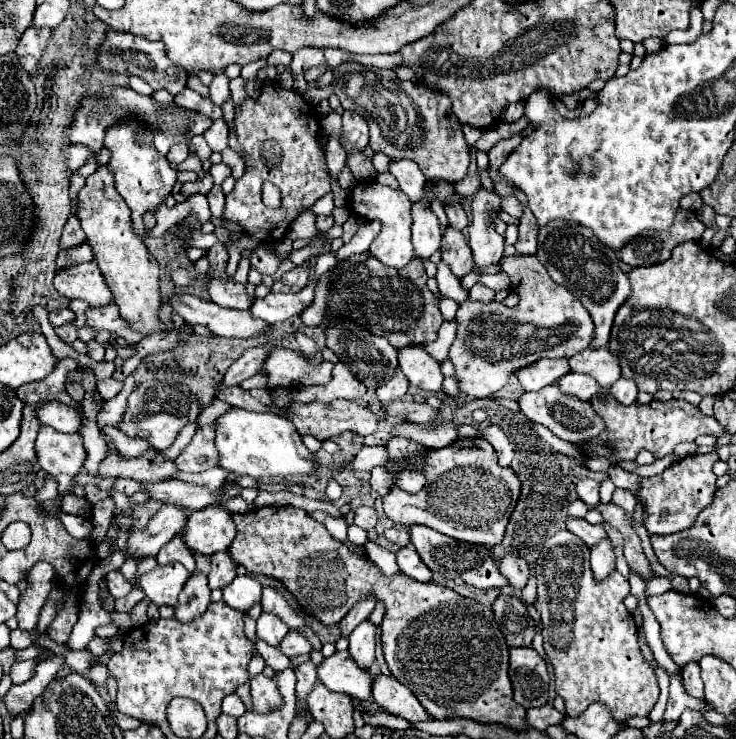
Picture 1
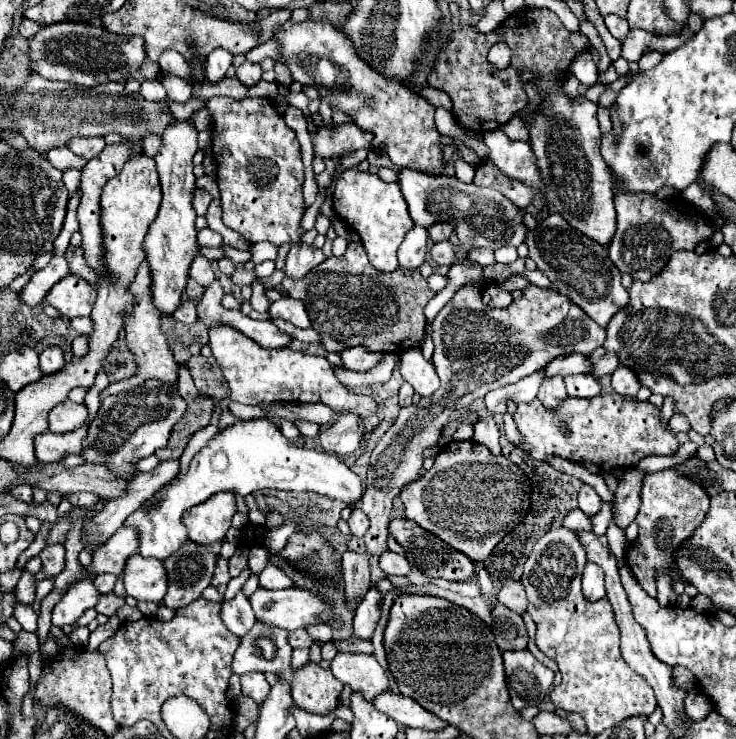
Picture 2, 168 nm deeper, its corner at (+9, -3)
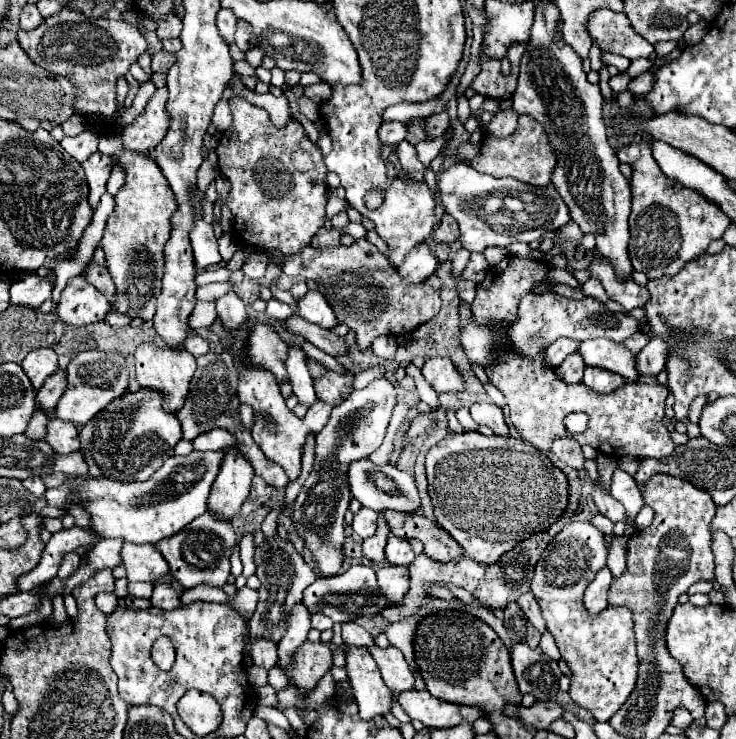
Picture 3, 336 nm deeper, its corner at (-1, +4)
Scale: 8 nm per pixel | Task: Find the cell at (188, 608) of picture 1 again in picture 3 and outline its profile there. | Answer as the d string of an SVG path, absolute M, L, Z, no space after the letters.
M210 512L198 516L198 520L194 520L190 528L178 532L178 536L170 536L170 540L162 540L162 544L156 544L166 562L170 564L174 580L178 580L184 588L192 588L198 584L224 586L230 574L230 552L238 538L232 530L232 524L222 524L208 514Z

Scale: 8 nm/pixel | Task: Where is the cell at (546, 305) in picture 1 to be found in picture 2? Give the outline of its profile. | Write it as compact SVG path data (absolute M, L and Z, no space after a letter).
M464 285L462 289L458 289L454 299L440 309L432 323L432 363L438 377L442 379L440 389L430 397L422 397L418 405L400 409L394 425L382 435L382 439L370 453L366 493L358 503L358 509L362 509L370 519L370 529L364 535L366 551L346 551L342 555L346 605L352 613L372 585L370 557L382 555L388 549L386 539L394 497L402 491L406 483L418 479L418 471L424 459L422 451L436 445L442 427L452 417L456 417L456 411L464 411L474 399L484 397L492 389L506 387L542 369L558 355L588 355L594 349L602 347L604 339L604 327L600 327L594 319L580 311L580 307L576 307L576 303L572 303L568 297L552 289L528 285L524 289L524 295L512 301L506 309L486 307L480 299L480 291L476 285Z

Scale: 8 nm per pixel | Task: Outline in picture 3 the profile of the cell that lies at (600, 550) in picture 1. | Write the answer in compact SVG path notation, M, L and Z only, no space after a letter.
M602 568L596 574L596 578L588 584L586 594L584 594L584 604L590 614L598 614L608 606L608 590L610 590L612 580L614 580L614 576L612 576L610 568Z

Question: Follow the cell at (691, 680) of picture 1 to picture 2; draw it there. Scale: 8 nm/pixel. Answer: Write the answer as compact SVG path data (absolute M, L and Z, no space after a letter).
M694 691L686 697L686 713L690 719L704 719L704 717L708 717L710 711L712 711L712 705L704 695Z

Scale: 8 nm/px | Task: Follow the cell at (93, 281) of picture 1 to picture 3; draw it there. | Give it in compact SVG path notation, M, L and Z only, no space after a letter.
M74 276L62 290L56 312L66 324L84 326L102 322L110 312L110 304L84 276Z

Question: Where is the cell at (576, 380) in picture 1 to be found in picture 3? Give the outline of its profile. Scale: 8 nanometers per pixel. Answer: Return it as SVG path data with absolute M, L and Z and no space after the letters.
M586 368L582 382L586 386L590 386L594 392L608 394L608 392L614 392L616 388L620 388L624 384L624 378L614 372L604 372L604 368Z

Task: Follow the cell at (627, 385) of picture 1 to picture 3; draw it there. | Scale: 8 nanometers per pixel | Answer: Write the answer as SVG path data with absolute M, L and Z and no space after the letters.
M650 340L634 358L638 376L658 376L666 364L666 344L662 340Z

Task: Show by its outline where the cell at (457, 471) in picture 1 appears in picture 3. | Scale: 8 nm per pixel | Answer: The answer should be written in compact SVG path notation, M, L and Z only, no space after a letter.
M450 432L426 454L426 478L438 524L464 548L466 556L482 564L494 564L526 536L546 530L562 516L568 500L566 476L546 454L510 436Z

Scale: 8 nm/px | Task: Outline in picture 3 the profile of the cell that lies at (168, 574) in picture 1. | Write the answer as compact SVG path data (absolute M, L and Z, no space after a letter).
M124 544L122 560L128 572L126 578L130 582L156 584L160 578L164 578L170 572L164 556L152 544L144 544L144 546Z

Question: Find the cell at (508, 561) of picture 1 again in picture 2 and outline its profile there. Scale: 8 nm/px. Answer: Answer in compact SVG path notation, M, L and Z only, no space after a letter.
M506 581L498 593L498 601L512 609L514 613L522 615L526 611L526 593L520 581Z

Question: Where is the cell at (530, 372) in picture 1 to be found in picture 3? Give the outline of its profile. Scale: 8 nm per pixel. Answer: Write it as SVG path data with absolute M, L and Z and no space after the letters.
M606 338L586 340L580 344L578 354L582 356L586 366L598 366L598 368L616 372L630 382L638 378L638 374L634 372L634 354L622 348L622 344L618 342L612 342Z

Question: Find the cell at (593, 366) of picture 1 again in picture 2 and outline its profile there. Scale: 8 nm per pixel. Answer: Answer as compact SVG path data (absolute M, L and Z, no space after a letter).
M604 347L596 349L596 351L594 351L594 353L590 353L588 357L590 357L592 365L594 365L594 371L592 371L592 375L594 375L594 377L612 375L612 373L614 373L614 369L618 367L618 363L620 363L618 355L616 355L614 351L606 351Z

